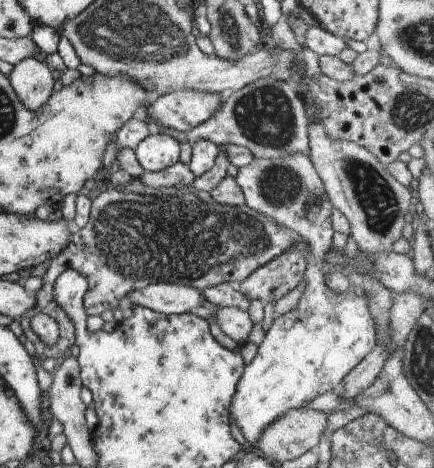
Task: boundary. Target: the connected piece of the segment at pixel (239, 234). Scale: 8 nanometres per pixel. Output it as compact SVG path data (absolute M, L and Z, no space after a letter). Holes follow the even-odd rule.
M108 188L91 201L88 222L76 233L71 234L68 246L56 258L49 260L46 271L40 277L42 285L33 293L34 306L30 312L22 314L17 319L23 332L22 340L40 362L47 358L58 362L68 353L70 346L75 344L75 339L69 335L64 310L60 310L60 306L52 300L54 281L66 269L75 270L78 274L82 272L88 278L90 276L96 280L100 278L100 284L104 286L88 286L86 294L83 294L86 315L99 315L104 310L111 311L118 308L119 300L126 294L133 290L146 288L147 284L172 283L189 286L202 292L205 288L217 284L234 282L234 280L242 282L259 266L276 258L293 244L292 238L286 236L280 227L271 218L252 210L246 204L242 206L228 206L214 202L208 204L200 201L195 194L190 192L188 194L176 192L163 197L153 197L118 191L118 188ZM36 314L48 314L56 321L60 338L56 340L54 346L44 346L42 340L30 330L30 319Z

